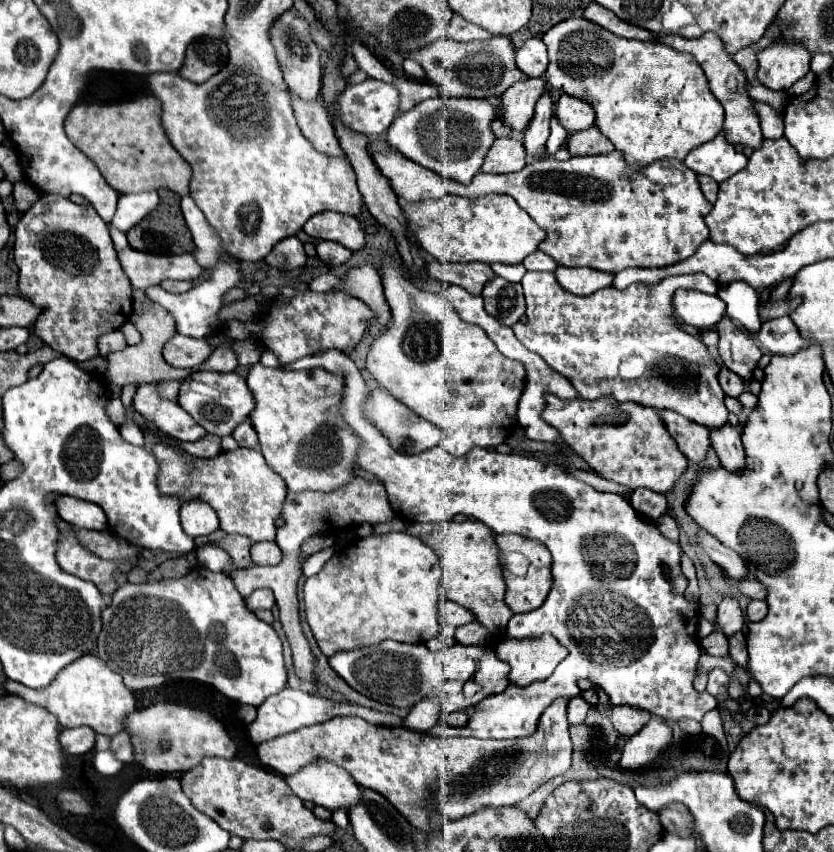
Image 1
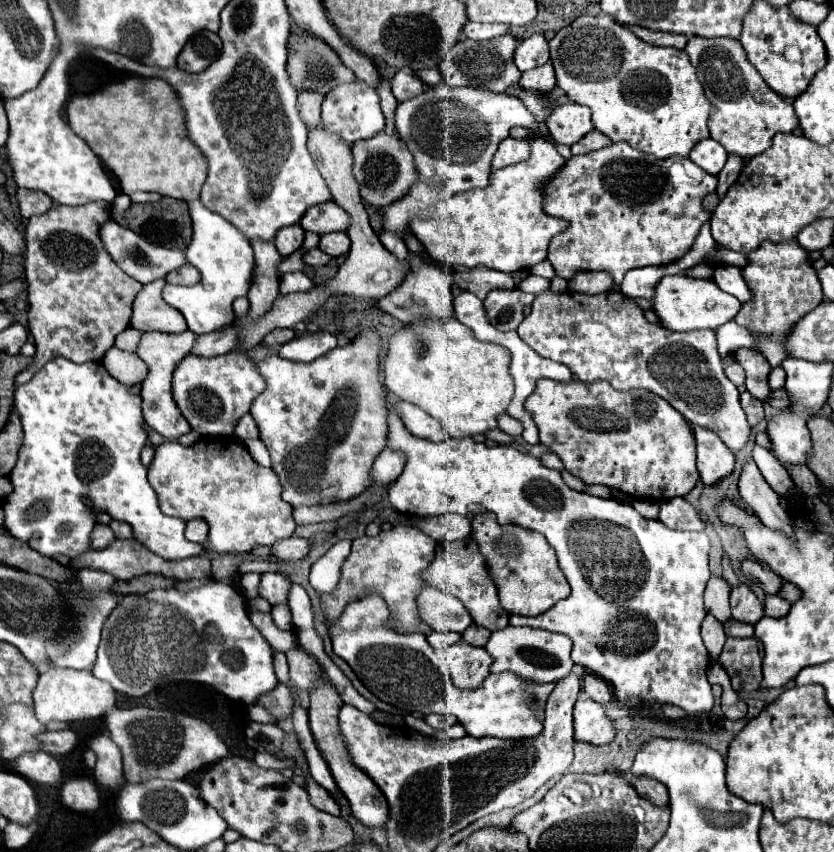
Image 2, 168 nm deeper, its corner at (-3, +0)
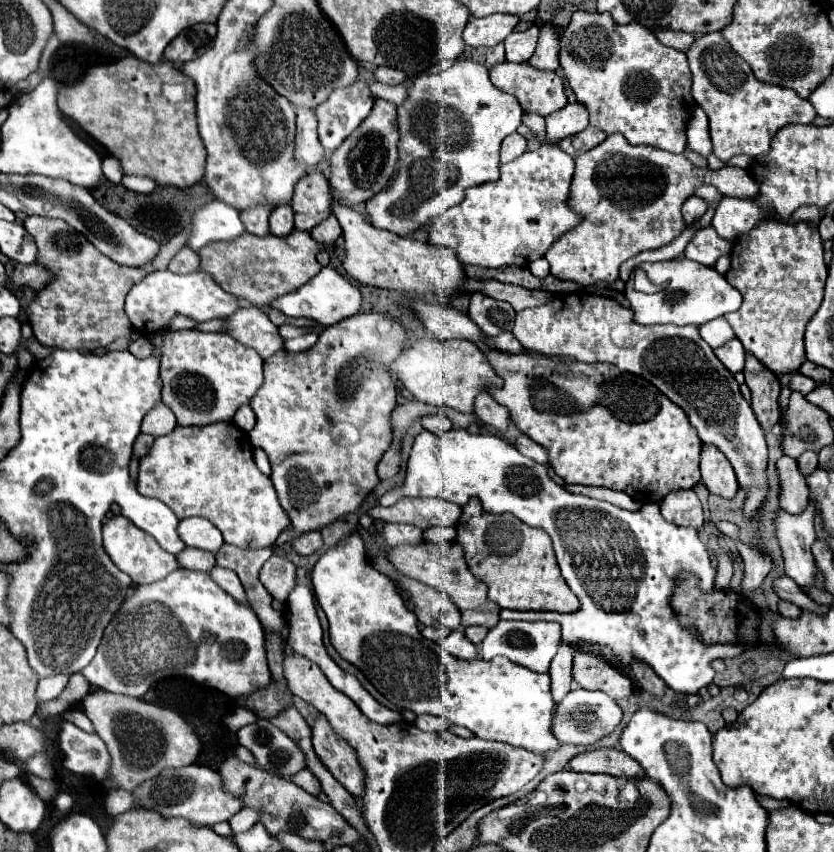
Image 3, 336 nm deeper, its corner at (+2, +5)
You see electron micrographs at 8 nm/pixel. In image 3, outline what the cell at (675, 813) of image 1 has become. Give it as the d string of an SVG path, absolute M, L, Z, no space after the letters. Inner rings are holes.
M595 749L581 755L575 755L569 761L569 769L577 773L609 773L615 777L635 777L641 779L643 769L635 759L619 749Z

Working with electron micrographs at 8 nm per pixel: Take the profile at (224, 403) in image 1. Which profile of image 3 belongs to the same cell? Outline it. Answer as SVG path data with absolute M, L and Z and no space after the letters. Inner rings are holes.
M167 331L161 343L161 381L163 403L175 413L179 425L231 421L235 411L249 403L263 385L263 359L227 333Z

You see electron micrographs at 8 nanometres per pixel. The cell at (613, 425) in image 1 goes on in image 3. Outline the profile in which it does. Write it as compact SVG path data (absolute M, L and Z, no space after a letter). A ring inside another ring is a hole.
M437 297L417 299L413 303L413 311L437 339L469 339L487 355L487 361L503 379L501 389L487 385L489 395L493 395L501 405L509 409L511 421L521 433L547 449L549 463L565 483L625 491L639 503L659 503L667 493L675 489L693 489L699 483L699 455L703 443L697 431L691 427L685 411L669 401L653 383L633 373L623 373L609 363L587 365L557 357L537 357L525 353L509 355L495 351L485 343L483 331L467 315L461 315L457 309L445 305Z

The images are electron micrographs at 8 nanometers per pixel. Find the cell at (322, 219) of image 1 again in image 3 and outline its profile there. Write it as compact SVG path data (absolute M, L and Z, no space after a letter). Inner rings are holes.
M315 171L299 179L291 207L295 211L295 229L311 231L317 223L321 223L321 219L331 213L331 193L325 175Z

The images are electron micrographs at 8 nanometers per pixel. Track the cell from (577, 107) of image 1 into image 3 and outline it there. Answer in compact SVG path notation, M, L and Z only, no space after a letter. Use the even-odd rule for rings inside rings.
M581 103L567 105L559 109L557 113L551 113L545 117L545 131L547 131L547 143L557 143L559 139L571 137L579 131L583 131L589 125L587 109Z

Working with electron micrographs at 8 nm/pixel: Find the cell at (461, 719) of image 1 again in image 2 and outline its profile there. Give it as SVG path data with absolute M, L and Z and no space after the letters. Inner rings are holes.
M430 714L430 716L426 716L424 720L426 720L430 726L438 728L438 730L444 730L444 724L446 724L446 726L456 724L456 718L452 718L452 716L444 716L444 714Z

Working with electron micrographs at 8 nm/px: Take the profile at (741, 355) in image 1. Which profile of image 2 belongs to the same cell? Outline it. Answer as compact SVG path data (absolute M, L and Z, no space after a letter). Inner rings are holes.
M740 348L734 354L734 362L738 362L746 370L746 390L758 400L768 398L770 396L770 388L768 388L770 364L762 356L762 352L756 348Z

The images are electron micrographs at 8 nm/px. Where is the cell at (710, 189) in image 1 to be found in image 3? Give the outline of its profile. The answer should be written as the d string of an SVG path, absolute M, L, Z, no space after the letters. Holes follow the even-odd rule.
M689 197L685 203L683 203L683 219L687 225L695 223L703 213L707 211L707 203L699 197Z

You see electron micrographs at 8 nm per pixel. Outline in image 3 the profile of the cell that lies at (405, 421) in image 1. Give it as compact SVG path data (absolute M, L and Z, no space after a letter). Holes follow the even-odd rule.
M439 413L439 415L427 415L427 417L423 417L423 427L427 431L435 433L435 435L443 435L443 433L447 433L447 431L453 429L453 423L451 423L451 419L447 415Z

